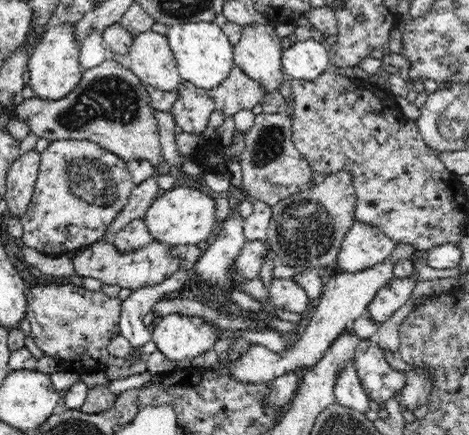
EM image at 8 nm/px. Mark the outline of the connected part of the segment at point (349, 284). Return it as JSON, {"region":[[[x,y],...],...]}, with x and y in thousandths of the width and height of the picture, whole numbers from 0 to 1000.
{"region":[[[846,559],[844,572],[840,572],[840,577],[836,577],[836,586],[832,586],[832,591],[827,591],[827,595],[823,595],[823,600],[819,600],[819,605],[797,609],[797,614],[789,614],[789,618],[780,618],[780,623],[768,623],[763,628],[733,628],[733,625],[721,623],[714,632],[704,634],[704,646],[699,646],[695,651],[695,657],[691,660],[691,669],[687,669],[684,683],[678,687],[676,694],[670,697],[655,736],[648,740],[648,752],[642,756],[640,784],[633,784],[631,793],[618,798],[623,802],[618,802],[618,805],[606,802],[606,807],[601,807],[601,811],[588,811],[588,809],[571,802],[571,798],[561,795],[559,791],[550,791],[550,789],[533,791],[529,795],[529,802],[518,814],[512,814],[512,821],[499,823],[497,828],[490,828],[484,834],[484,862],[488,862],[488,867],[493,867],[495,871],[501,871],[503,876],[510,876],[512,880],[561,880],[563,876],[576,876],[578,871],[597,867],[606,855],[612,855],[612,853],[629,853],[631,855],[638,848],[635,844],[657,844],[657,846],[665,844],[672,837],[672,830],[678,830],[678,823],[689,814],[689,807],[695,807],[695,800],[714,782],[714,775],[733,754],[738,754],[742,747],[753,743],[761,729],[768,729],[768,724],[772,724],[772,715],[776,715],[776,713],[780,713],[780,708],[785,708],[785,701],[789,701],[789,694],[797,687],[797,680],[802,678],[802,674],[806,674],[806,667],[823,648],[829,648],[838,639],[838,618],[836,618],[838,605],[844,598],[851,598],[853,593],[870,593],[870,589],[874,586],[874,579],[878,575],[891,579],[891,584],[896,586],[893,575],[887,575],[876,563],[870,563],[866,559]]]}

